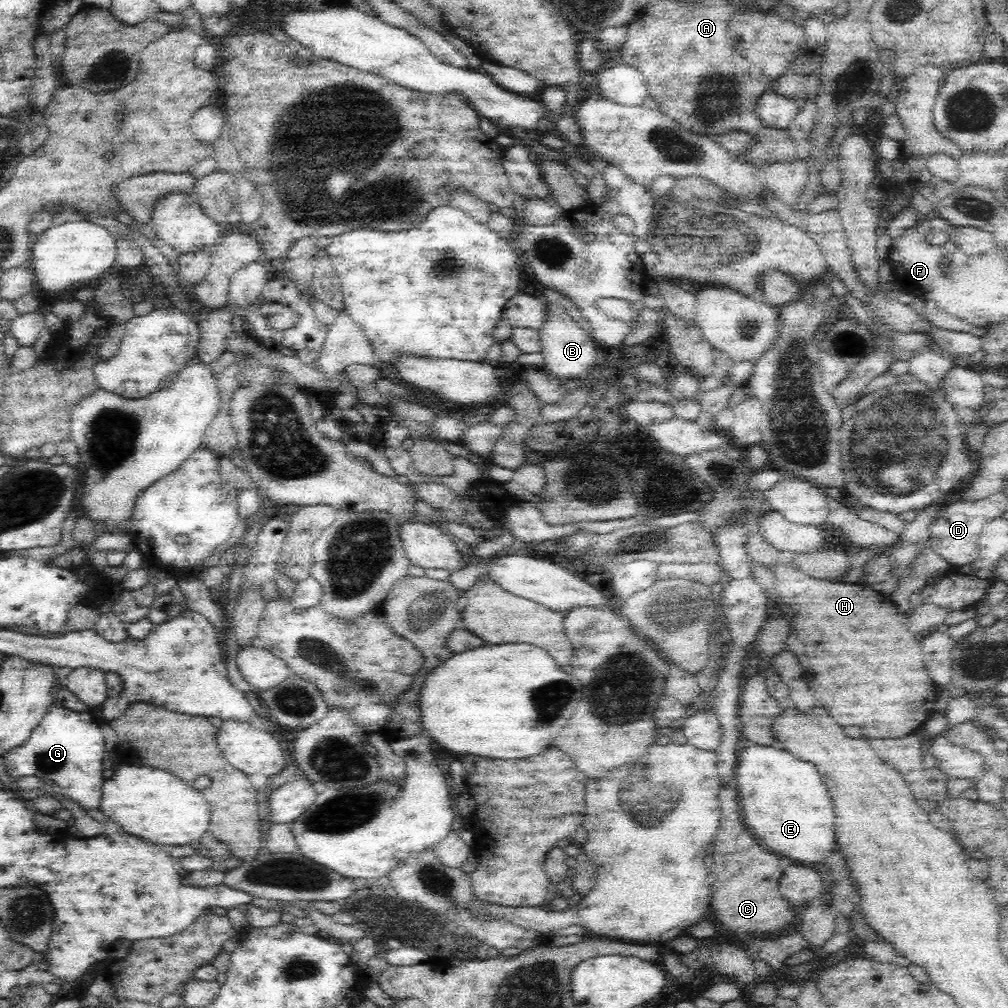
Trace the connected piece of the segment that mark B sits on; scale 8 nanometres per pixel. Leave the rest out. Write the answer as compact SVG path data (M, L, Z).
M546 302L547 319L545 325L538 330L541 341L541 356L544 363L541 370L556 379L568 378L571 383L582 381L594 368L596 360L596 344L580 325L572 319L566 309Z

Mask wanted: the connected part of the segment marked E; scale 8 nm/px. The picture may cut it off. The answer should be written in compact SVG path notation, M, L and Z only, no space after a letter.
M752 745L738 752L735 776L744 824L765 849L800 864L824 862L834 852L834 804L810 762L794 758L780 746Z

